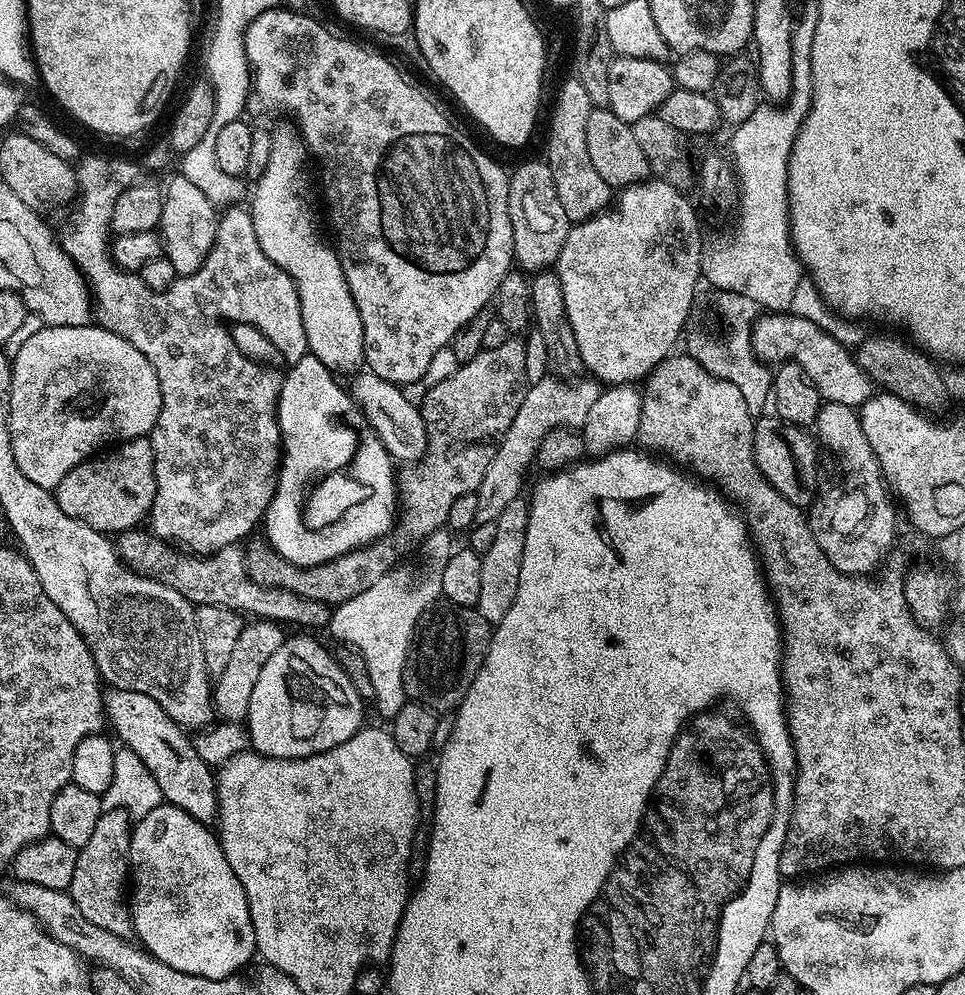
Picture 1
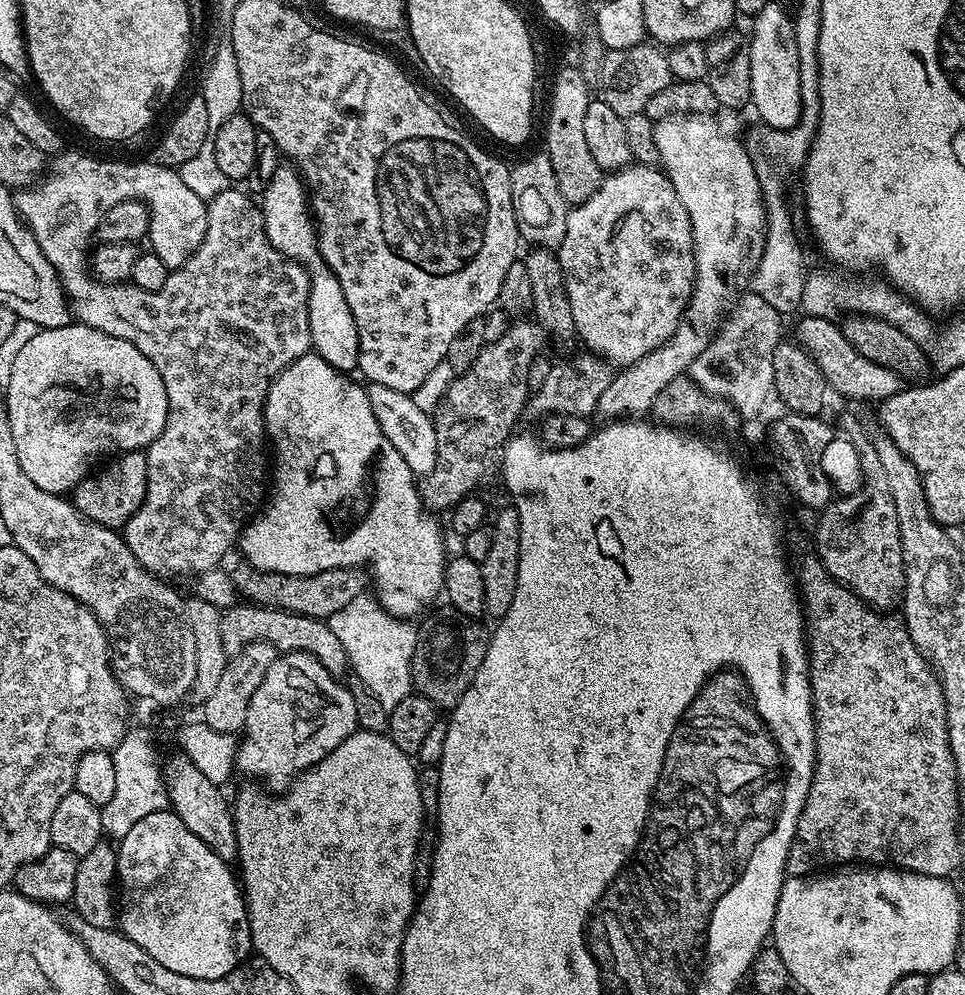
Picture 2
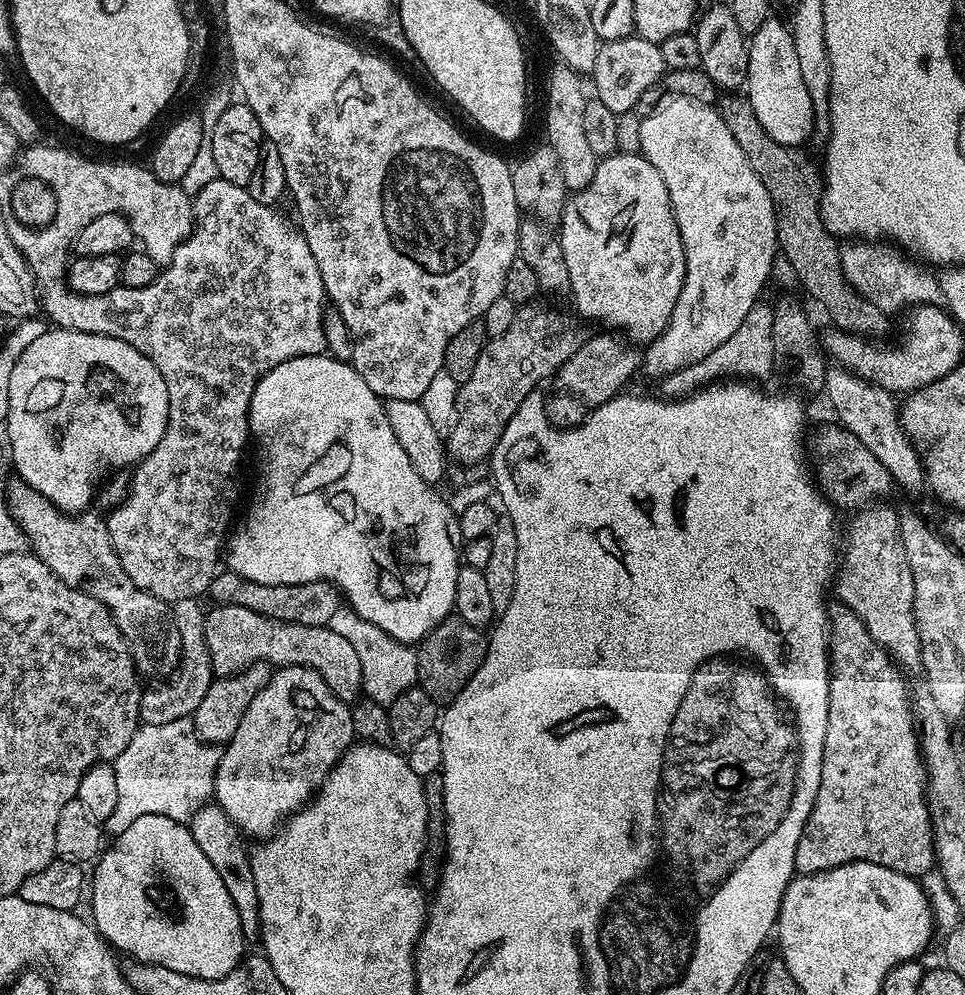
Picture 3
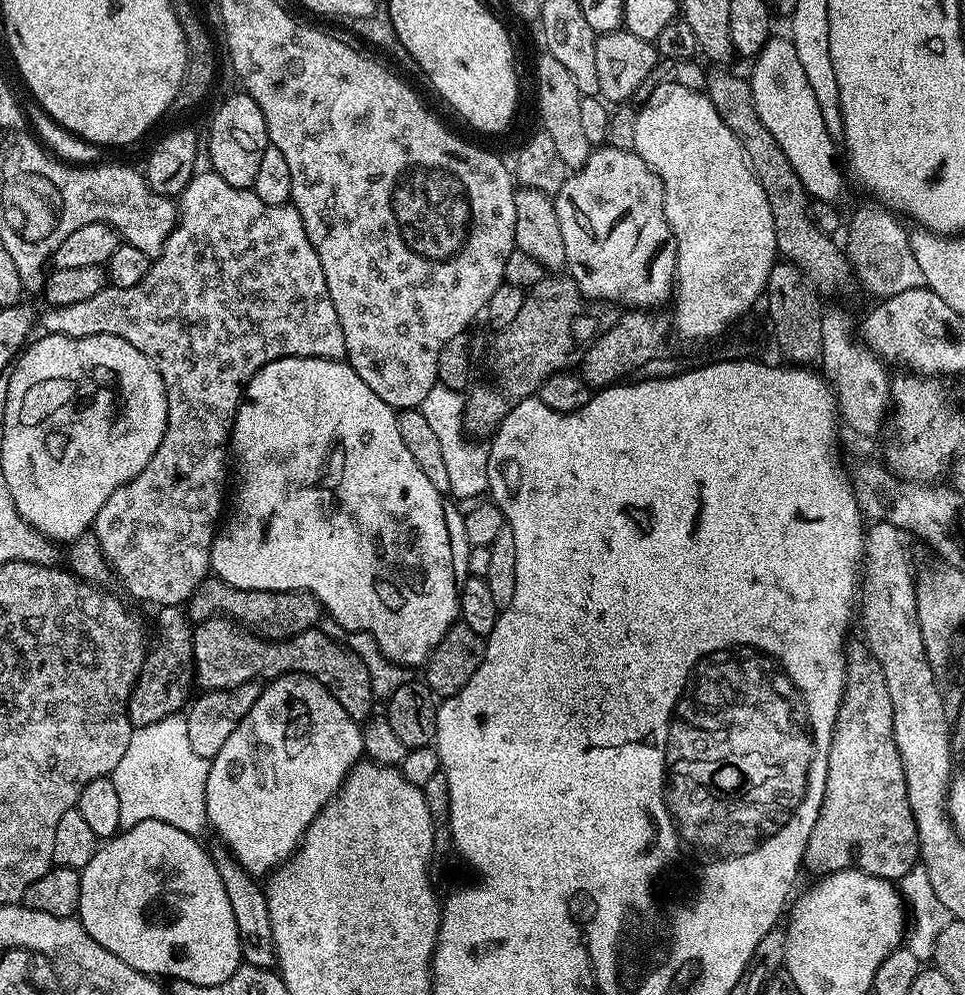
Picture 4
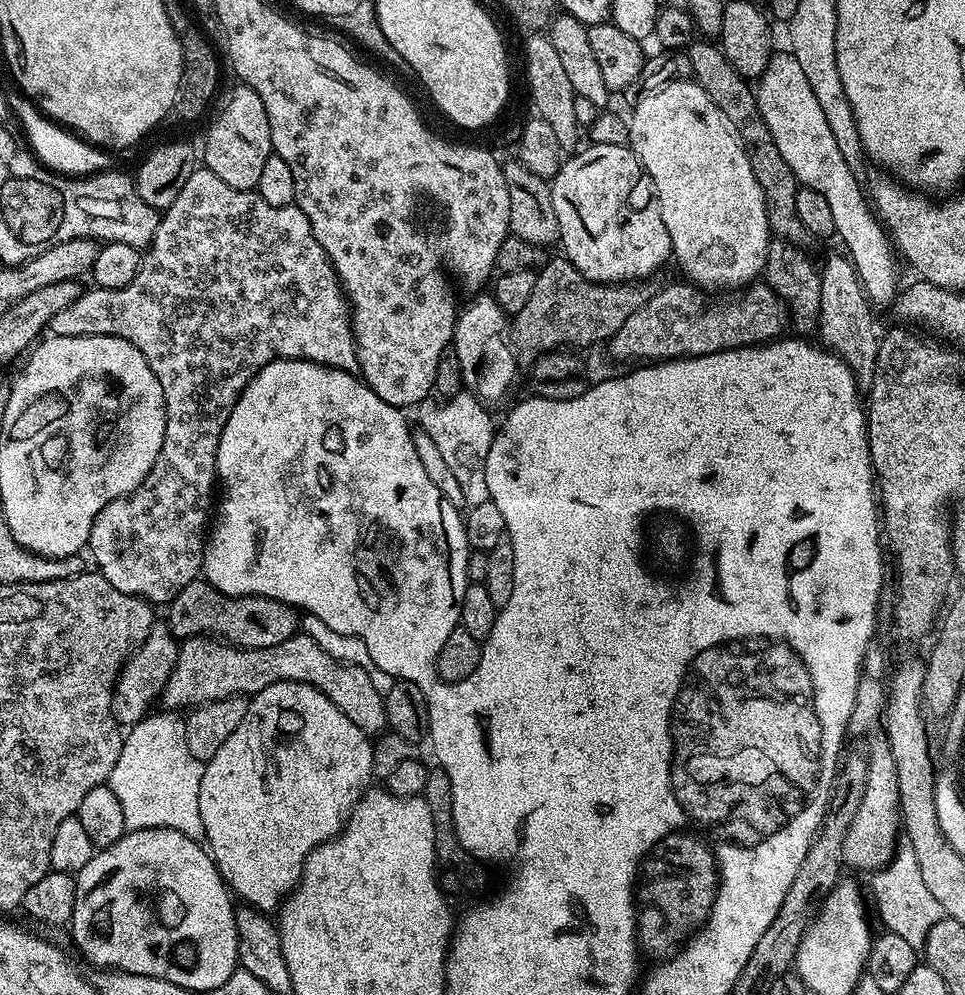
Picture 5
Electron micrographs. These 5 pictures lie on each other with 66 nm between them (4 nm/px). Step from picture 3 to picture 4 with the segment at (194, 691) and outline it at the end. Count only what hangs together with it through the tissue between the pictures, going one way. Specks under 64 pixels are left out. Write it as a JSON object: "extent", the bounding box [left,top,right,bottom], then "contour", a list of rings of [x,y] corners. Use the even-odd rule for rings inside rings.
{"extent":[128,604,193,728],"contour":[[[179,604],[160,608],[157,613],[156,628],[160,633],[156,636],[156,645],[147,649],[140,676],[136,679],[132,696],[128,700],[128,717],[133,728],[150,726],[150,722],[177,715],[193,695],[193,621],[189,620],[187,611]]]}

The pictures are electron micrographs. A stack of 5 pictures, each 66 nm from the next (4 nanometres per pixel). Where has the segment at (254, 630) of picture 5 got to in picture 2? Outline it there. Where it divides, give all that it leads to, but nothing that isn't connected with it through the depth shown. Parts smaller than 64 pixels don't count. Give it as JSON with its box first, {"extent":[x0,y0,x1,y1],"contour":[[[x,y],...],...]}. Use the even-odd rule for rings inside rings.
{"extent":[230,562,365,620],"contour":[[[239,562],[230,568],[233,586],[245,601],[257,606],[280,608],[284,612],[293,612],[303,616],[313,616],[324,620],[338,614],[342,606],[354,602],[354,598],[365,595],[364,576],[359,567],[331,568],[322,570],[313,576],[287,576],[277,572],[263,572],[247,562]]]}

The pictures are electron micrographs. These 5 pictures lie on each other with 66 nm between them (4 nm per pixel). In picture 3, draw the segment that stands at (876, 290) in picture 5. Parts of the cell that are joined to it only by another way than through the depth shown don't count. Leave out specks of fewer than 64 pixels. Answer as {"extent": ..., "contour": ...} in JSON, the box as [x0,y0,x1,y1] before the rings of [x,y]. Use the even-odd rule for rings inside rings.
{"extent":[746,18,814,149],"contour":[[[769,18],[762,22],[762,26],[751,33],[748,41],[748,83],[746,95],[750,106],[754,106],[754,114],[758,114],[758,122],[762,122],[762,130],[774,138],[774,142],[786,148],[795,149],[808,135],[814,132],[814,117],[810,90],[806,90],[806,82],[802,82],[802,69],[798,62],[798,53],[794,47],[791,27],[776,18]]]}

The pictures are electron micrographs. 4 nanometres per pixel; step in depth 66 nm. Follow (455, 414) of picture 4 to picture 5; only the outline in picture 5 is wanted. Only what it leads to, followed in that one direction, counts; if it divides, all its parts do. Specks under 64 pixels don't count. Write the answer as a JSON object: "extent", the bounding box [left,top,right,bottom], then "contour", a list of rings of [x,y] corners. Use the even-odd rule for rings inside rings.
{"extent":[418,390,497,506],"contour":[[[462,390],[457,396],[451,396],[448,400],[437,402],[429,398],[418,405],[419,427],[426,434],[430,434],[434,446],[438,446],[446,466],[450,466],[458,486],[462,486],[462,498],[468,506],[489,500],[484,471],[486,454],[490,454],[490,446],[492,439],[496,437],[497,425],[492,424],[491,414],[483,407],[487,408],[468,390]]]}

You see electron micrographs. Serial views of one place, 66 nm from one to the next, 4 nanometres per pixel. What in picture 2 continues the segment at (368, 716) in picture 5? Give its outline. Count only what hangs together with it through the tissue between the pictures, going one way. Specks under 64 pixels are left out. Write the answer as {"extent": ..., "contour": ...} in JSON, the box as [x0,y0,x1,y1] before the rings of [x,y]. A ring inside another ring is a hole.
{"extent":[220,602,350,678],"contour":[[[237,602],[221,611],[220,625],[222,646],[229,657],[241,652],[250,642],[265,640],[274,645],[277,653],[305,652],[318,658],[318,662],[322,662],[322,666],[326,666],[326,670],[330,670],[330,674],[337,678],[343,677],[350,666],[348,655],[342,647],[342,642],[338,642],[334,630],[330,630],[330,626],[324,620],[316,620],[313,616],[284,612],[280,608],[257,606],[251,602]]]}

